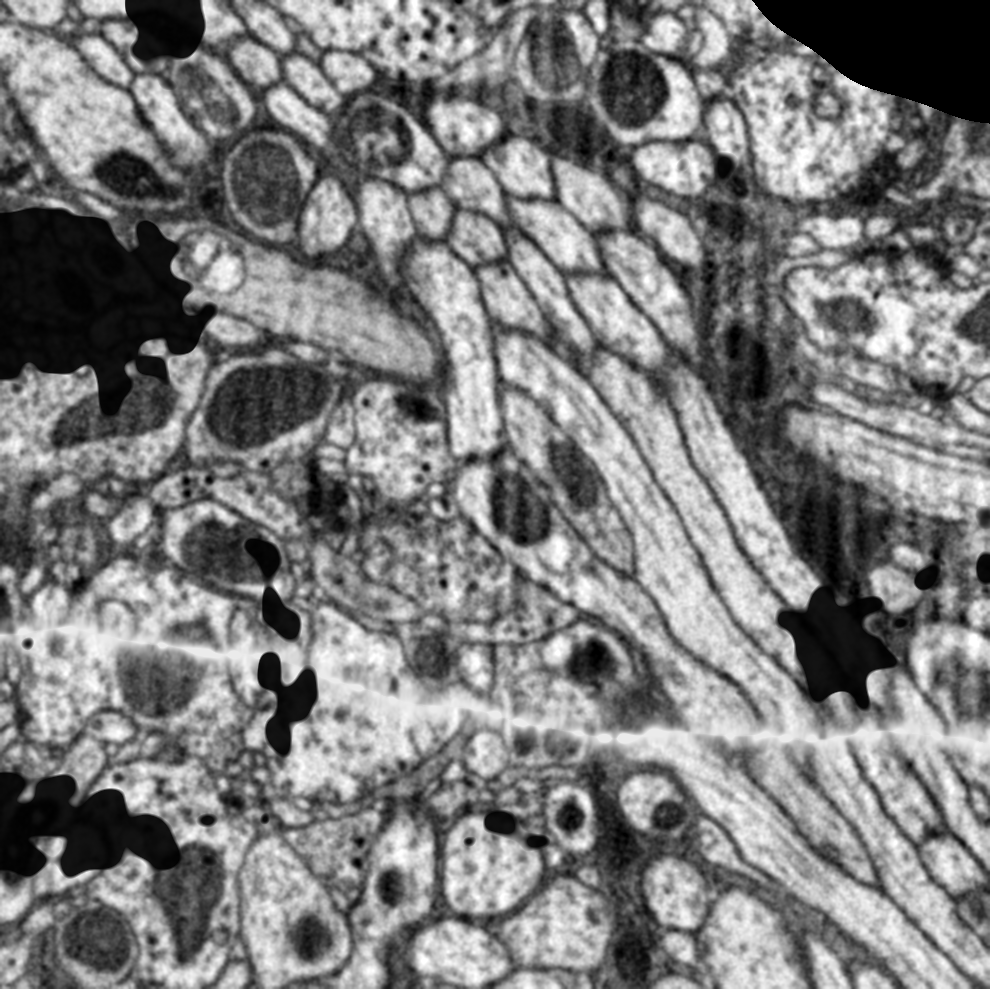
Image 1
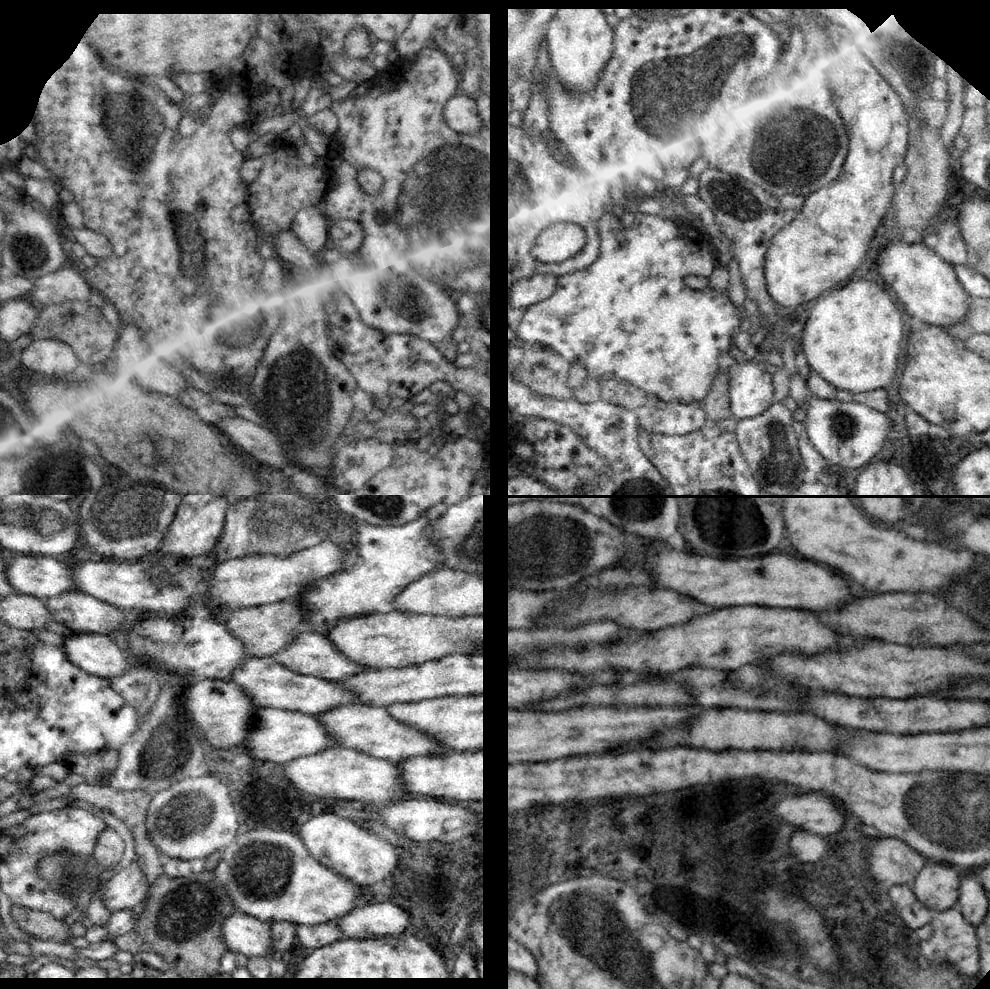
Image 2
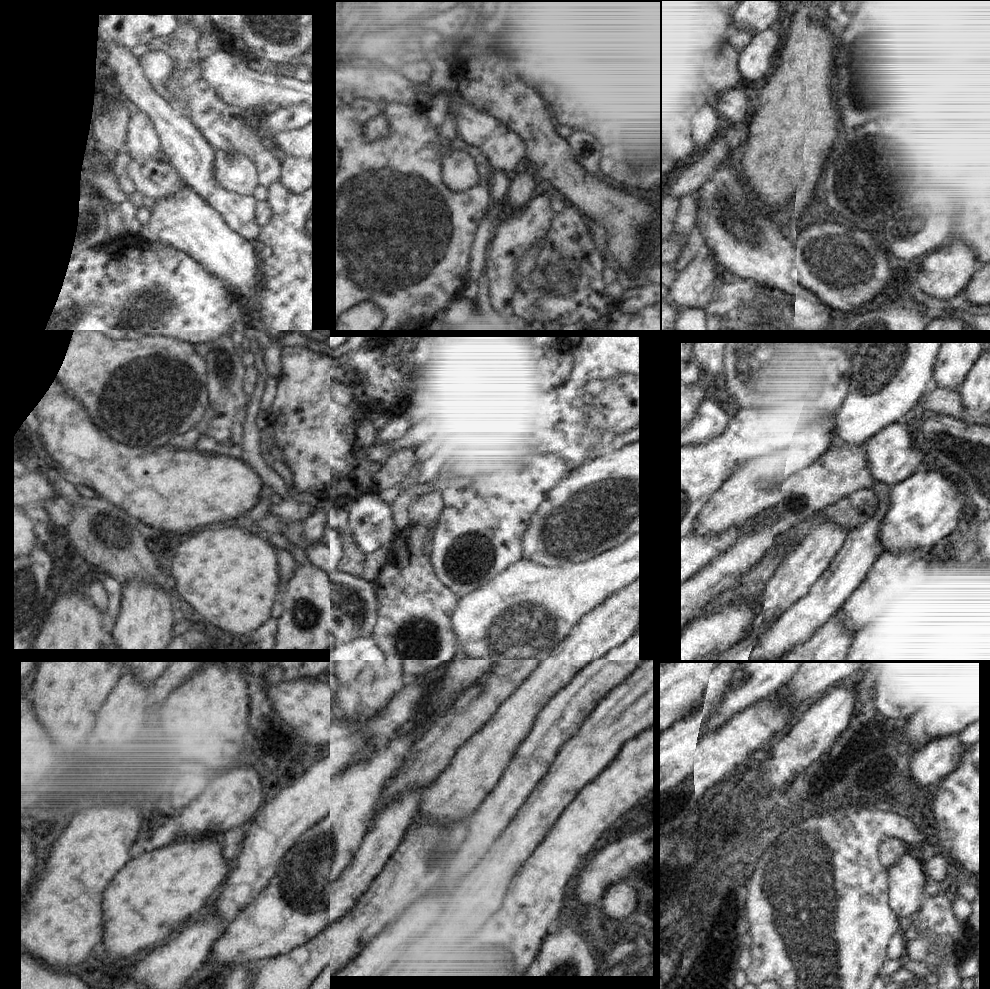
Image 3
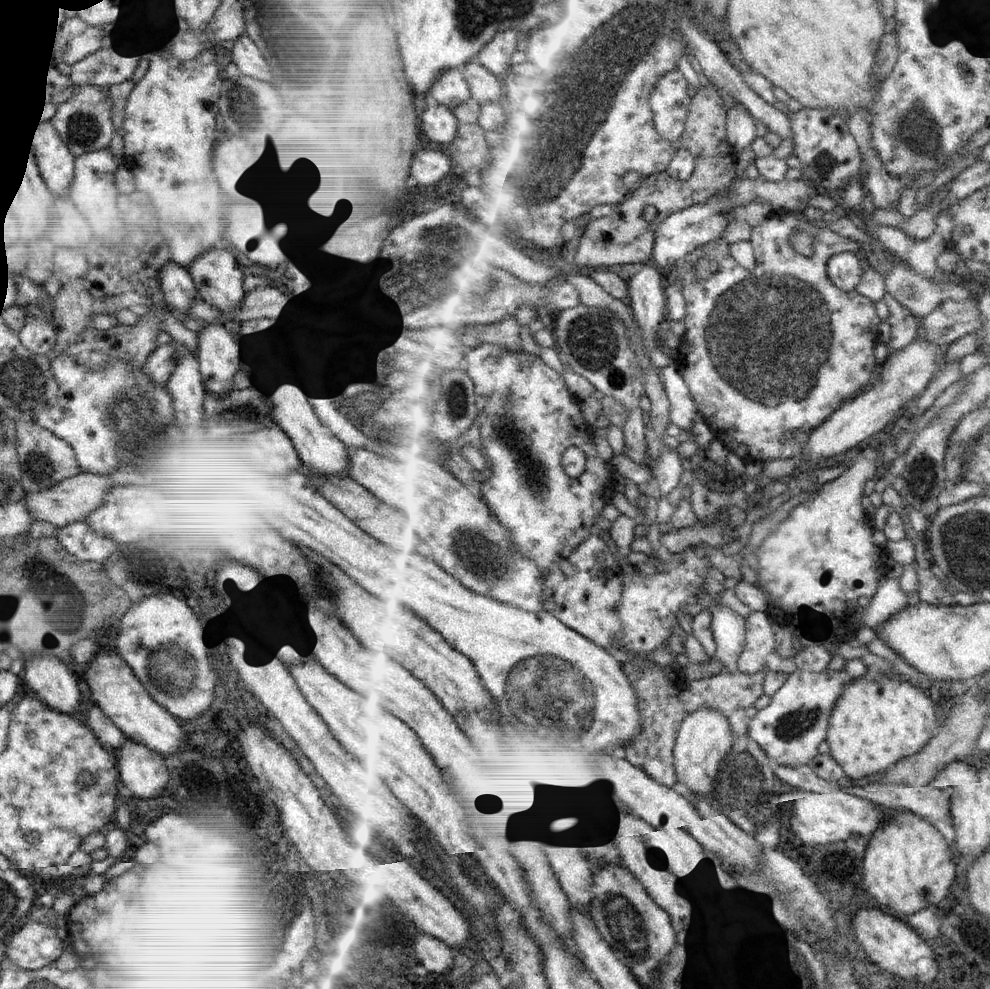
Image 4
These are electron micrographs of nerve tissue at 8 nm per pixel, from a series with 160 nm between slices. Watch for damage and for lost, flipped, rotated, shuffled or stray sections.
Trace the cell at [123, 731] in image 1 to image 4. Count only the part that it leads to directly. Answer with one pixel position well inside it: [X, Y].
[844, 270]

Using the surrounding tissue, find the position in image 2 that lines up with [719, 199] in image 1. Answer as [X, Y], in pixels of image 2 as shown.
[390, 873]

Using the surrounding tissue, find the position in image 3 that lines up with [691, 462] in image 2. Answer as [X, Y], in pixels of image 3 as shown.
[402, 567]

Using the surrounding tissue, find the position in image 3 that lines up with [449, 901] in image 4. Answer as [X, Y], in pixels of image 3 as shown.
[627, 835]

